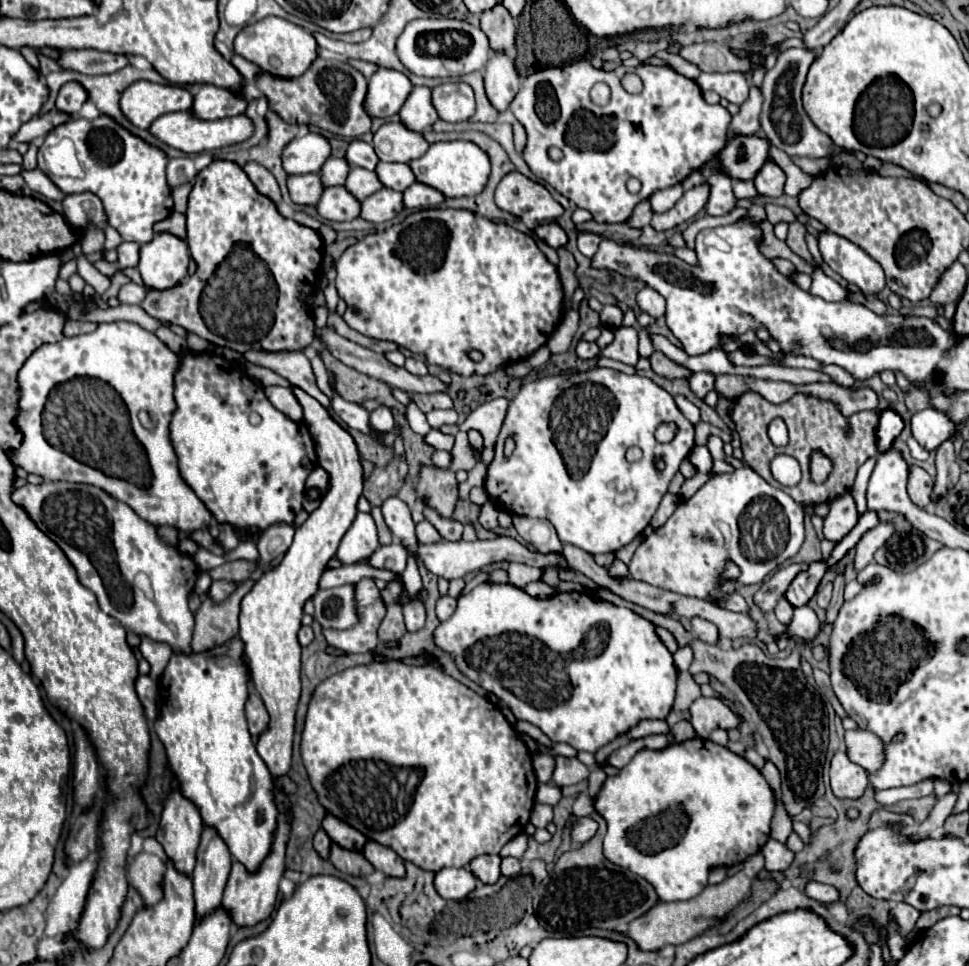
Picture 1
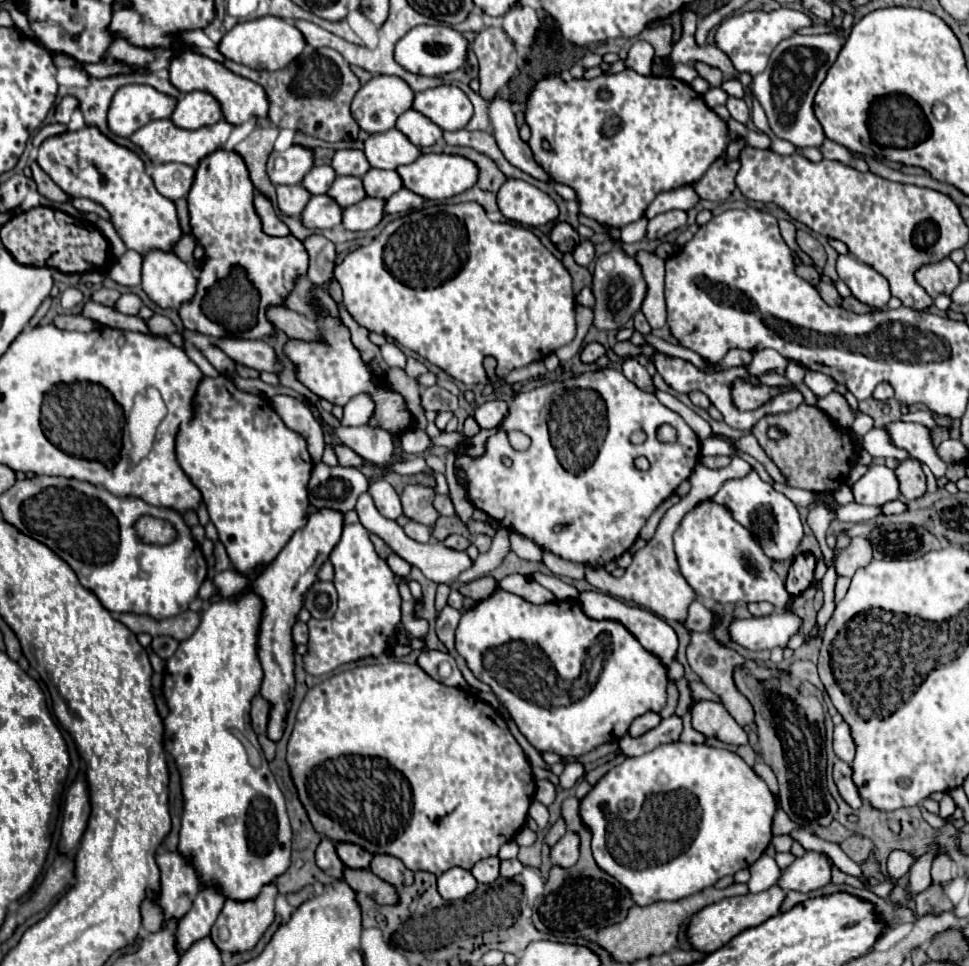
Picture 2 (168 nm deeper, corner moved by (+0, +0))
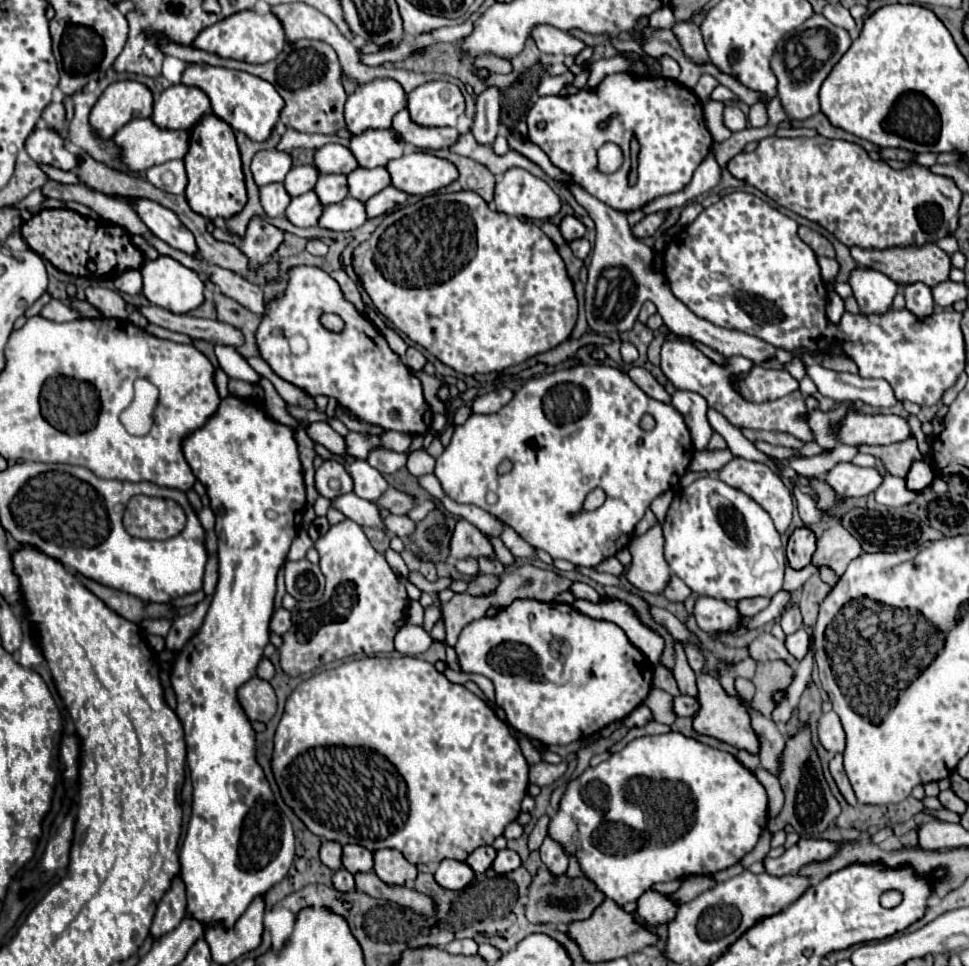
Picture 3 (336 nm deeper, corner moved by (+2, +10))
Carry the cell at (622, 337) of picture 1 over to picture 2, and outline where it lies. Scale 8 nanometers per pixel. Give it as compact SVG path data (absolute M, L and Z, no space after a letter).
M625 358L621 366L623 366L623 374L625 374L631 382L635 382L639 388L643 388L643 390L647 390L647 392L653 392L653 390L655 390L653 382L651 382L651 376L647 374L645 366L643 366L637 358Z

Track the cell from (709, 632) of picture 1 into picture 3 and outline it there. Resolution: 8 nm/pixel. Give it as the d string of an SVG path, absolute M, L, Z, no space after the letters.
M675 574L669 578L669 584L665 586L665 596L673 602L683 602L687 596L691 594L691 590L685 586L685 582L681 582L681 578L677 578Z

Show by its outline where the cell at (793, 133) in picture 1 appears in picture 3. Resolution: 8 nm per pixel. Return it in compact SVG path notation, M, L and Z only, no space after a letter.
M813 14L799 28L791 30L789 34L785 34L785 38L781 38L771 58L771 66L779 80L779 100L783 102L785 112L793 120L805 120L819 112L819 88L831 74L833 66L849 50L851 42L851 36L839 26L831 24L823 14Z

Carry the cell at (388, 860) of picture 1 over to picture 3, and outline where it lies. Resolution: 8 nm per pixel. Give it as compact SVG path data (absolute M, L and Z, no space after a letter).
M377 850L373 870L391 886L405 886L417 878L417 868L409 864L399 850Z

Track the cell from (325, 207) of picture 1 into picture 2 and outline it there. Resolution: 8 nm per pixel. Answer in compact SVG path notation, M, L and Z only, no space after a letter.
M327 194L311 196L301 220L307 228L335 228L343 222L343 208Z

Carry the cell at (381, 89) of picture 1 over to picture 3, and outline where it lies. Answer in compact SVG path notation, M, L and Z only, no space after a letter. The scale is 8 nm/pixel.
M377 80L359 86L345 102L345 128L359 136L365 130L391 128L393 116L405 108L405 94L395 80Z

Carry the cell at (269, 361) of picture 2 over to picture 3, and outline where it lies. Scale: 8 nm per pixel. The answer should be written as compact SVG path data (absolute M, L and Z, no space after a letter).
M137 306L137 310L151 324L157 324L157 326L173 330L173 332L183 332L183 334L191 336L193 340L207 340L213 344L227 344L227 346L243 344L241 332L229 324L219 322L219 320L177 316L177 314L171 314L169 310L161 310L159 306Z

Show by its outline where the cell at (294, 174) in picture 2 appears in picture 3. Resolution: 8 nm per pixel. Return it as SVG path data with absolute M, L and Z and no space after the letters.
M279 150L257 152L251 162L253 180L257 186L283 182L289 170L291 170L291 158L287 152L279 152Z

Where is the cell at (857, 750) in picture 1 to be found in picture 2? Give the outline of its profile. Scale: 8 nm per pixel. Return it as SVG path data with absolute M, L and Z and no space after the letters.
M841 722L839 726L835 726L835 734L833 734L833 750L835 754L845 760L847 764L853 762L855 756L855 742L851 736L851 728L847 722Z

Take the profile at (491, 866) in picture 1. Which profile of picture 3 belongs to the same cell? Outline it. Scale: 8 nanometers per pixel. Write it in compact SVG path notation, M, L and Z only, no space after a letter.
M481 846L481 848L473 850L465 862L467 862L475 872L485 872L487 868L491 868L491 864L493 864L493 860L495 860L495 854L497 854L497 852L495 852L493 846Z

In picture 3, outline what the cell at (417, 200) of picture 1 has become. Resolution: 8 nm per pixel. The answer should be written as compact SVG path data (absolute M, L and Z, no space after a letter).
M387 186L383 188L379 194L375 194L373 198L369 198L365 202L365 210L367 210L367 218L375 218L381 214L389 214L397 208L401 208L407 200L407 194L397 190L395 186Z

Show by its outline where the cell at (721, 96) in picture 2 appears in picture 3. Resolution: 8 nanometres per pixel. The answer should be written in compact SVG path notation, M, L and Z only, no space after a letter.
M717 86L711 94L711 100L717 100L717 102L731 102L731 100L737 100L735 94L727 88L727 86Z

